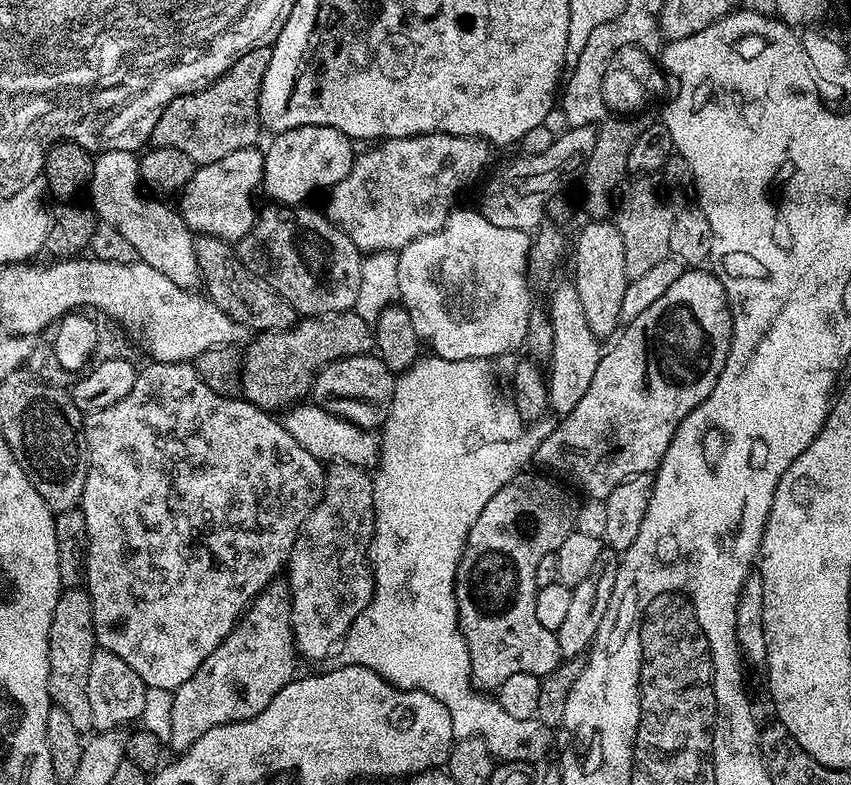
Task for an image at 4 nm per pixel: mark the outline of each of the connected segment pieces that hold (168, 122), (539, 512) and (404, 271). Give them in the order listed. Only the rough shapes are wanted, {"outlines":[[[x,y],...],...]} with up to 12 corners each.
{"outlines":[[[271,47],[241,54],[216,80],[165,106],[174,122],[208,122],[195,165],[259,141],[260,87]],[[521,471],[486,502],[456,568],[472,683],[550,674],[536,571],[574,504]],[[447,213],[399,249],[399,303],[447,360],[520,348],[529,233]]]}

